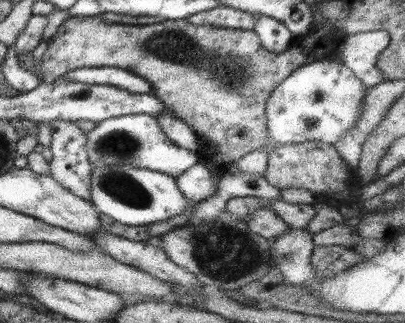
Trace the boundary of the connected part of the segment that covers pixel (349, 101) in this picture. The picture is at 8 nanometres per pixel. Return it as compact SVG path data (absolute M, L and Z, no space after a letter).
M323 59L295 69L269 95L265 107L269 141L256 151L241 155L228 163L238 171L252 175L265 175L267 149L274 144L321 141L328 145L347 135L357 123L367 87L344 64Z

